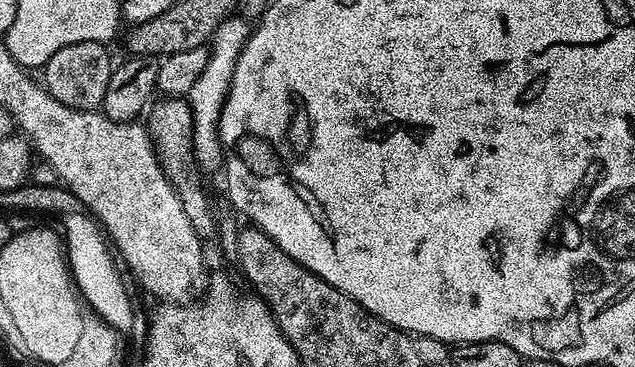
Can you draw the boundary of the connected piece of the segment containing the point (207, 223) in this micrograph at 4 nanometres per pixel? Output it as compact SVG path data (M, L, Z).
M163 98L150 109L145 120L145 127L151 134L155 144L155 153L163 167L163 173L169 178L173 190L181 198L181 206L185 206L185 214L189 214L189 222L193 222L193 230L204 242L216 239L216 213L213 205L207 201L203 190L201 166L195 161L195 115L191 113L190 103L183 98Z

